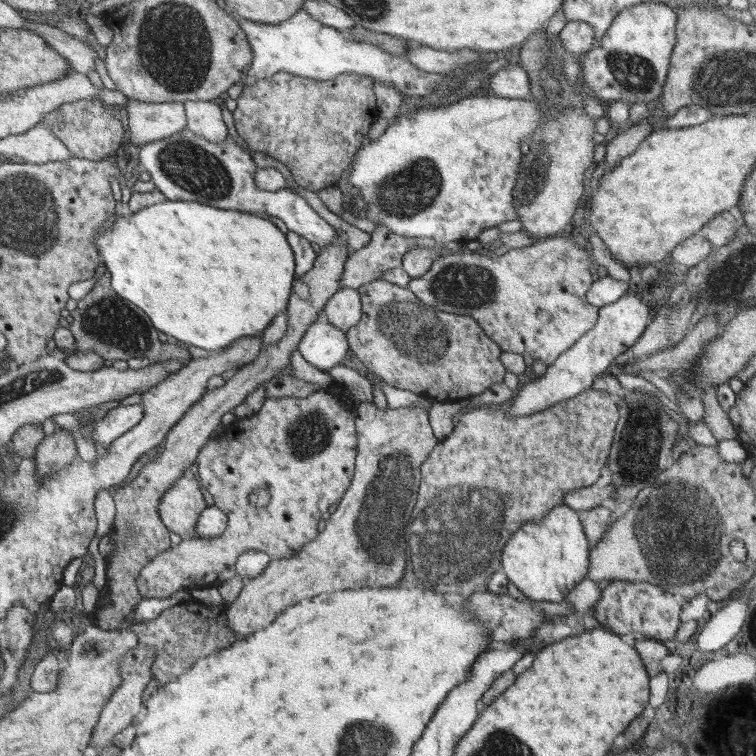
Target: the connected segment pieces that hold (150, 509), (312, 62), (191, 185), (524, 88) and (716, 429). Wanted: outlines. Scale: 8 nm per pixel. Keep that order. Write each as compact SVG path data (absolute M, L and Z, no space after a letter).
M144 465L138 476L125 486L119 486L113 490L113 499L115 500L115 524L117 532L113 534L113 538L116 538L115 548L113 550L107 572L107 592L109 598L107 602L100 602L97 608L94 610L95 616L97 616L97 626L102 630L114 631L118 630L124 624L124 620L134 611L135 607L139 606L141 600L146 596L145 591L142 589L139 591L137 579L142 575L144 568L154 560L156 556L161 555L164 551L170 548L170 529L164 526L162 522L162 516L159 515L159 504L161 504L162 496L166 495L167 490L173 486L174 482L148 482L148 467Z
M304 10L278 24L256 23L234 12L233 16L245 30L249 38L248 44L254 53L253 64L249 66L246 76L265 79L277 72L287 72L316 80L332 80L341 74L361 74L394 87L404 96L414 98L428 96L438 84L444 84L443 73L424 72L406 55L394 56L378 45L356 42L347 32L322 24L322 21L311 17L310 13Z
M188 127L162 140L145 143L139 154L140 166L150 172L151 180L164 196L173 201L190 201L214 208L240 212L266 212L284 221L289 231L297 232L317 245L330 245L337 230L322 219L298 193L287 188L268 192L258 188L258 168L252 156L232 136L224 142L213 142L198 136Z
M519 62L509 63L490 76L488 88L502 98L526 99L533 94L533 84L528 69Z
M716 388L700 391L702 402L704 402L706 413L703 421L719 440L738 440L739 432L731 423L727 412L724 412L717 401Z

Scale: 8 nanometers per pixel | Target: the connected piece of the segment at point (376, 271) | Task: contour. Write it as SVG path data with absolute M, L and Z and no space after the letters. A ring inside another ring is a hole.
M377 224L368 245L361 250L351 252L345 263L342 276L343 289L360 289L362 285L380 279L380 273L401 267L404 258L396 258L396 254L404 254L404 250L428 246L428 237L410 238L389 232L383 224Z

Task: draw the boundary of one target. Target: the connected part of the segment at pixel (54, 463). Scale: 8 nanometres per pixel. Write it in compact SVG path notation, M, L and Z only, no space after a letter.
M56 427L52 435L42 440L34 454L37 480L58 472L78 458L73 433L61 427Z

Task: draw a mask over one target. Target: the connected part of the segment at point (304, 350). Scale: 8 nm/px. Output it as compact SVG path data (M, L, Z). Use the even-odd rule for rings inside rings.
M322 312L318 320L309 326L297 349L312 366L327 372L345 362L349 340L347 334L330 324Z

